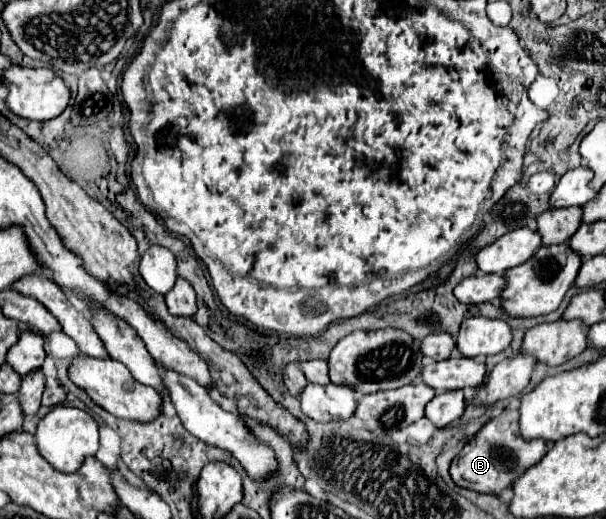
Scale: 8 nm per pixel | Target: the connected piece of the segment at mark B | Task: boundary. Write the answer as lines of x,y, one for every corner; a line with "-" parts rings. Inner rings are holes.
503,410
497,418
491,418
475,436
469,440
461,454
451,462
451,478
457,486
469,488
483,494
499,494
503,488
509,488
513,484
513,478
517,474
525,472
529,466
537,464
545,452
545,442
521,442
519,434
519,412
517,410

